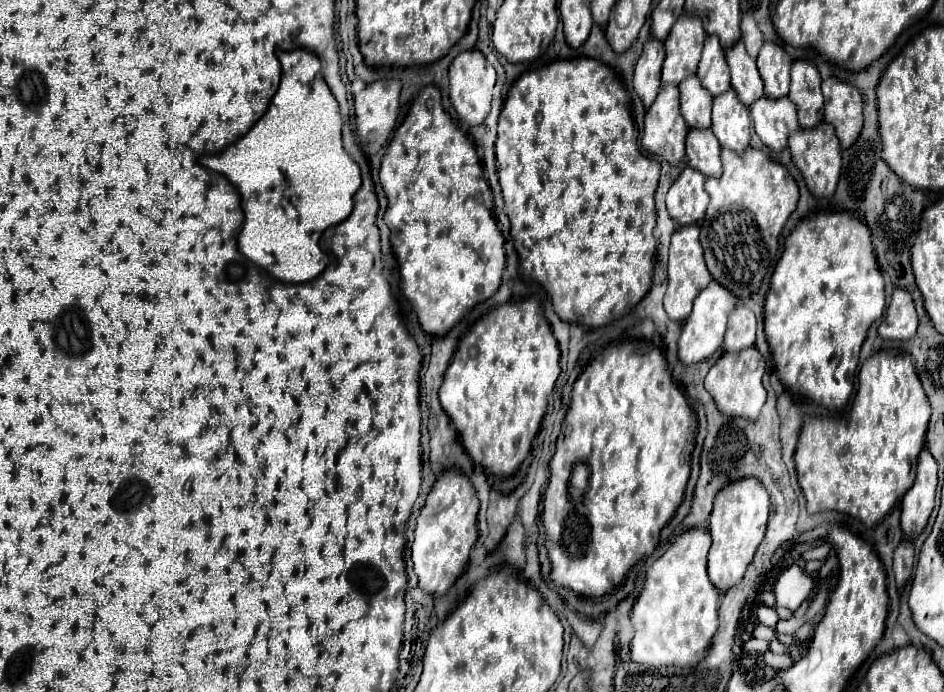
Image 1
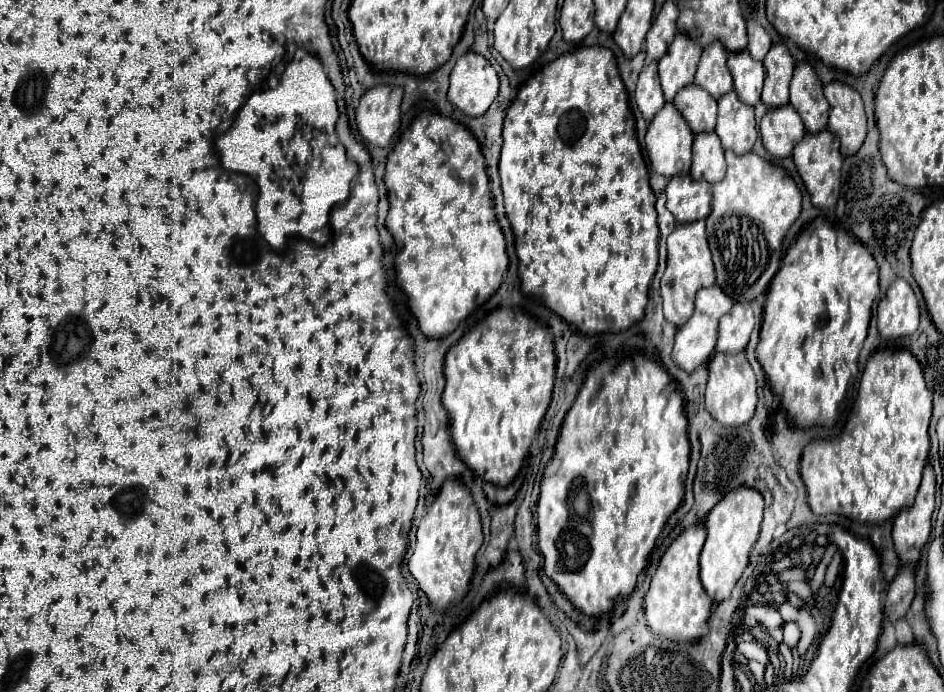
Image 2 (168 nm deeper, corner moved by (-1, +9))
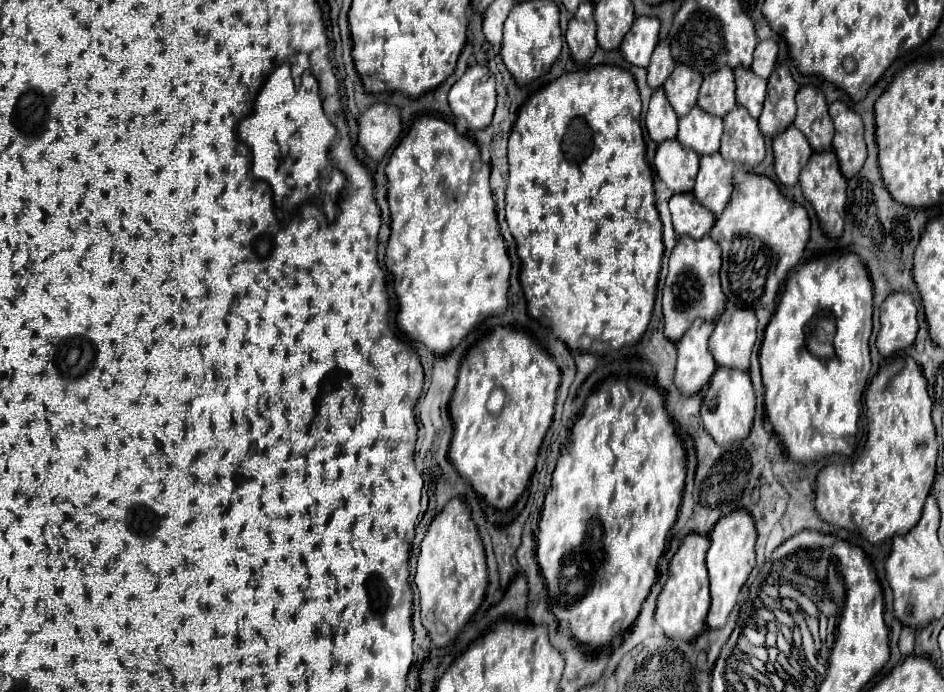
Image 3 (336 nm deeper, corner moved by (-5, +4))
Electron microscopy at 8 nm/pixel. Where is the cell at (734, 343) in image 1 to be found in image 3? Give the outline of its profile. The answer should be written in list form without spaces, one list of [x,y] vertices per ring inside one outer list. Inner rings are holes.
[[[733,309],[727,317],[721,317],[709,341],[717,365],[747,371],[755,329],[757,317],[753,309]]]

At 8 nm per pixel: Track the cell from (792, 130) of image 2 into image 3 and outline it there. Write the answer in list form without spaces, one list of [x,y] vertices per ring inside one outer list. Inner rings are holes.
[[[789,125],[783,133],[773,137],[773,155],[775,155],[775,173],[785,187],[793,187],[799,181],[799,171],[811,157],[813,149],[803,137],[803,133]]]

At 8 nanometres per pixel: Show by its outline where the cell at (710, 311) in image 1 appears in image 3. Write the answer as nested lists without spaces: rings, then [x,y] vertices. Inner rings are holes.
[[[695,319],[687,333],[679,339],[675,383],[681,393],[691,395],[695,391],[701,391],[711,381],[711,375],[717,369],[717,363],[709,351],[709,337],[715,325],[717,319]]]

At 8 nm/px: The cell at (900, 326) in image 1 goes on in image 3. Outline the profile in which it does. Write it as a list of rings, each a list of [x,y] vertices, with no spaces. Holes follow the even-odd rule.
[[[907,291],[891,293],[881,305],[879,321],[881,331],[875,345],[881,355],[887,357],[911,347],[917,335],[917,307],[913,295]]]

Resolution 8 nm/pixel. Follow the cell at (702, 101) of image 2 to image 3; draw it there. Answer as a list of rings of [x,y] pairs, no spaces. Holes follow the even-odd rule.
[[[695,105],[687,115],[679,117],[677,141],[699,155],[717,153],[719,137],[723,133],[723,119],[713,117],[711,113]]]

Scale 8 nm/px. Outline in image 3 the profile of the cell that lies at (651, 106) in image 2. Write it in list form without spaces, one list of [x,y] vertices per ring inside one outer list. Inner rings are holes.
[[[657,89],[651,95],[649,109],[647,109],[647,115],[645,115],[645,127],[647,127],[649,137],[655,143],[665,141],[665,139],[675,139],[677,115],[671,109],[671,105],[669,105],[663,89]]]

